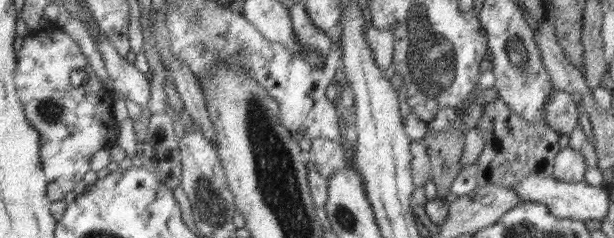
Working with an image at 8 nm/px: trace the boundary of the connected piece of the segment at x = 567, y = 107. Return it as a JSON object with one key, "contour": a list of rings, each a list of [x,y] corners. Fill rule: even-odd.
{"contour":[[[554,90],[546,100],[545,122],[561,135],[568,135],[578,123],[578,107],[573,96]]]}

